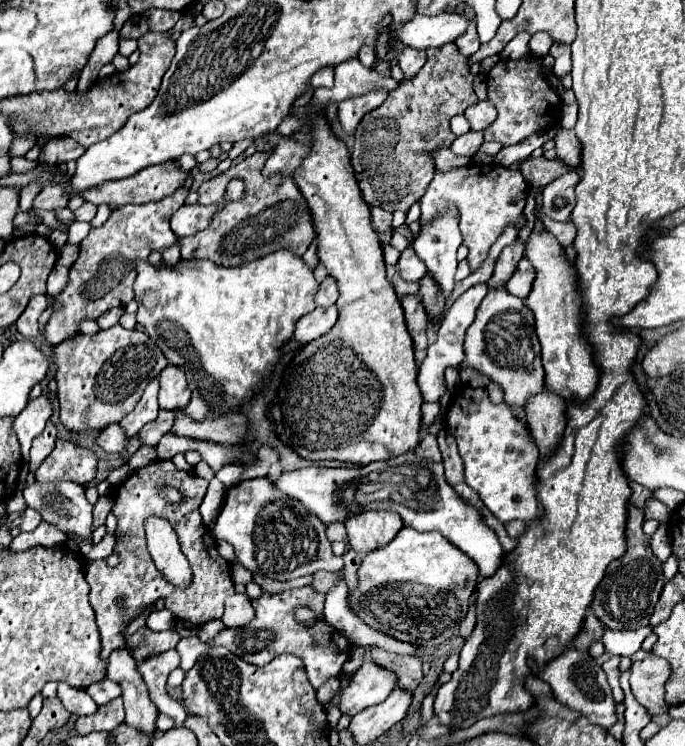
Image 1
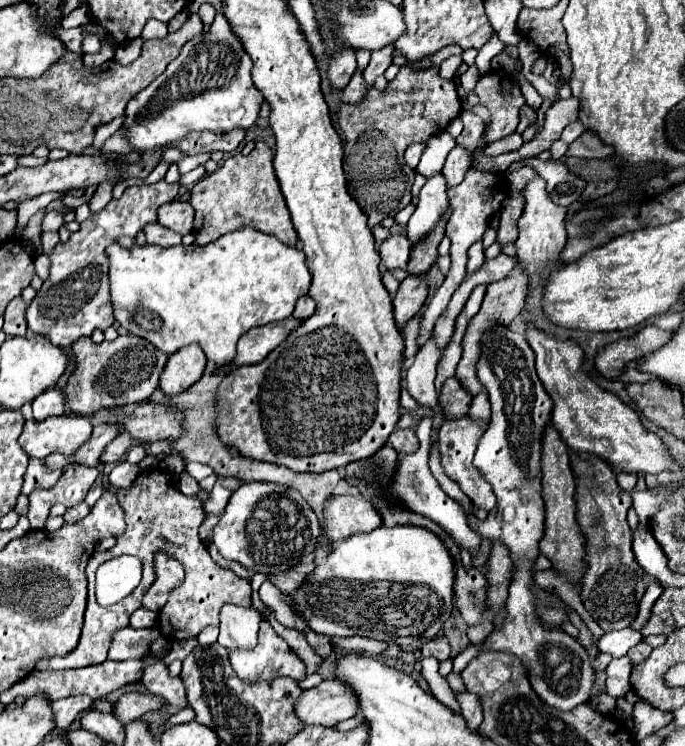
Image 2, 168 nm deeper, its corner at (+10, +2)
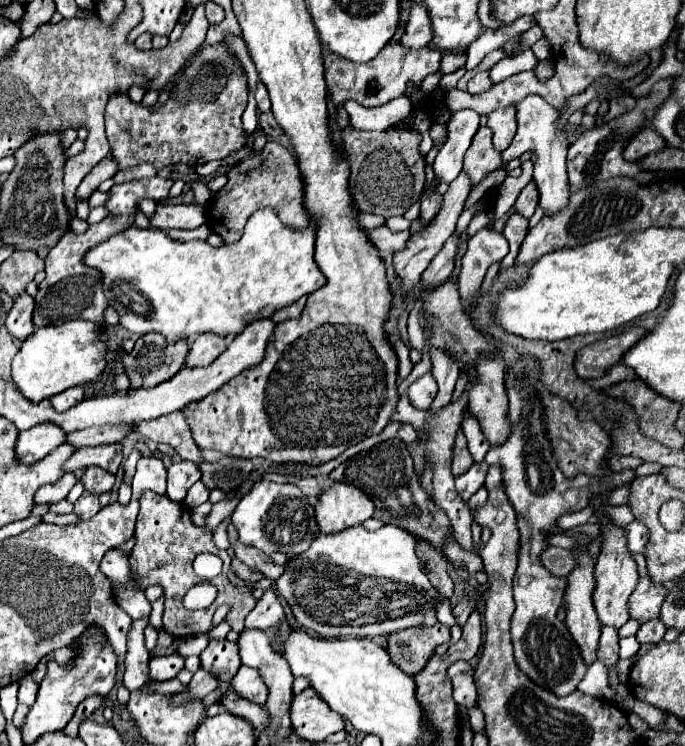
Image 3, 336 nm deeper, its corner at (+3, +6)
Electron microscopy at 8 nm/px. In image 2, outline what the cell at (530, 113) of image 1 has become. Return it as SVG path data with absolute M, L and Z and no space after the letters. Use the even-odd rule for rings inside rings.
M484 73L472 93L478 97L480 105L490 111L490 123L484 135L486 143L498 141L516 131L518 111L526 103L526 99L522 97L520 89L508 77L504 77L504 73Z

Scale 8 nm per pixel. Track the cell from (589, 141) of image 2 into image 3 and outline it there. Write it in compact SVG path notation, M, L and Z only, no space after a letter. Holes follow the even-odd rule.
M641 129L641 131L635 131L633 137L627 141L625 149L623 149L623 159L625 161L639 161L641 157L645 157L647 153L653 153L653 151L659 151L665 147L665 141L659 139L659 135L651 129Z

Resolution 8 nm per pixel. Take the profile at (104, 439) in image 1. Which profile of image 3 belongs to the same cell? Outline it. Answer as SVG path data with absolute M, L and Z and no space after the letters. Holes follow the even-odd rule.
M41 423L19 433L15 451L21 463L35 463L49 455L49 451L55 447L63 445L65 439L67 433L61 427L55 427L53 423Z

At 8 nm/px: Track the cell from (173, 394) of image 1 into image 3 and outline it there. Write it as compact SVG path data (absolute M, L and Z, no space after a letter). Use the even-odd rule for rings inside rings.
M201 333L189 347L185 367L205 367L213 363L227 349L225 337L215 333Z

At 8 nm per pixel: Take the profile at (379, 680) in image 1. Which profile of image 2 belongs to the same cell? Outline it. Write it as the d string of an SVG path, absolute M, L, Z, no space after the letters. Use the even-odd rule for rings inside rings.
M334 679L322 681L298 697L294 711L304 725L336 727L340 721L356 715L356 695L344 683L336 683Z

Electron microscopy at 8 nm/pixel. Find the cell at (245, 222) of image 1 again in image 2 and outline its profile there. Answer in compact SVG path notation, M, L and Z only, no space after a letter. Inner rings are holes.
M258 141L250 155L234 153L214 173L204 175L198 183L194 183L190 199L190 205L196 211L194 245L208 245L218 237L236 231L240 227L254 227L268 235L276 235L286 245L292 247L296 245L298 235L292 227L284 195L274 175L272 159L274 159L272 149L264 141Z

